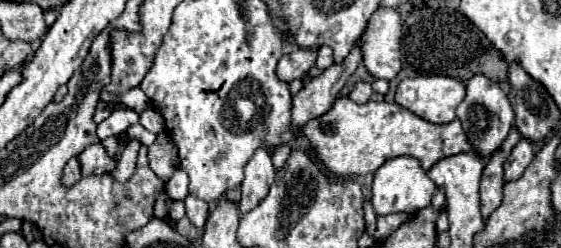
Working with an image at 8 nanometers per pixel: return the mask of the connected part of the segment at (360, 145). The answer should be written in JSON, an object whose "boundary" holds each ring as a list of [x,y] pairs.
{"boundary":[[[346,96],[336,98],[326,114],[308,120],[302,126],[302,134],[312,144],[320,162],[340,178],[352,174],[374,174],[386,160],[396,156],[412,156],[422,164],[424,170],[430,170],[444,156],[472,152],[472,146],[466,140],[458,120],[448,124],[432,124],[398,104],[374,100],[356,104]]]}

